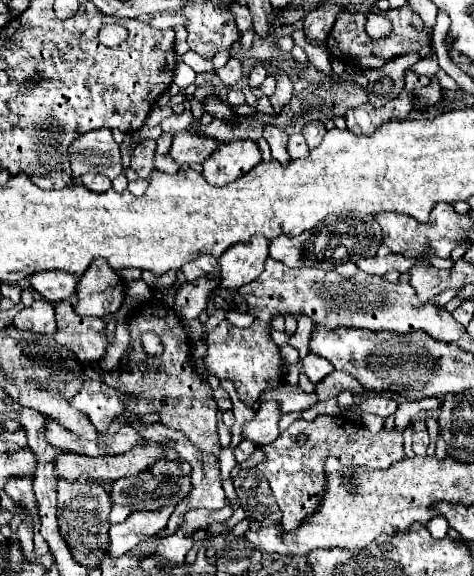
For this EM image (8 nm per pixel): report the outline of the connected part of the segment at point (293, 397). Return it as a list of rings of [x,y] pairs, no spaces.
[[[282,384],[278,388],[268,388],[264,394],[262,394],[262,400],[280,400],[280,406],[282,406],[282,412],[304,412],[308,408],[312,408],[318,398],[316,394],[306,394],[300,386],[290,386],[290,384]]]

